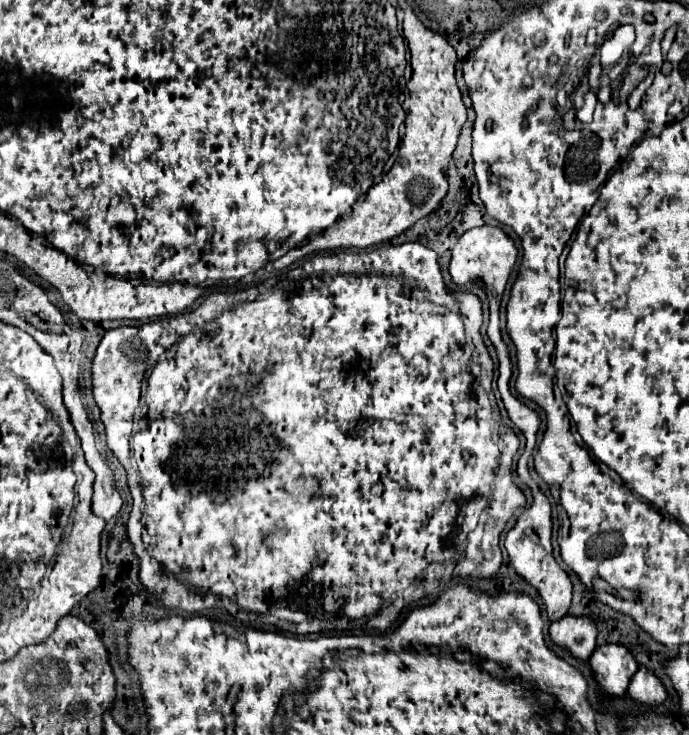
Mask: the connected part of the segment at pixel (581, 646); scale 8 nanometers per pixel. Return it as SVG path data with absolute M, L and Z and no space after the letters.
M564 616L562 620L552 622L550 638L580 662L588 662L596 650L596 626L592 626L588 616Z

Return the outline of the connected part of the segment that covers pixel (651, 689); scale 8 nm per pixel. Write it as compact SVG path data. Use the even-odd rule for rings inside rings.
M638 668L636 676L632 678L626 696L632 702L644 704L644 706L660 706L666 700L666 690L662 682L646 668Z

